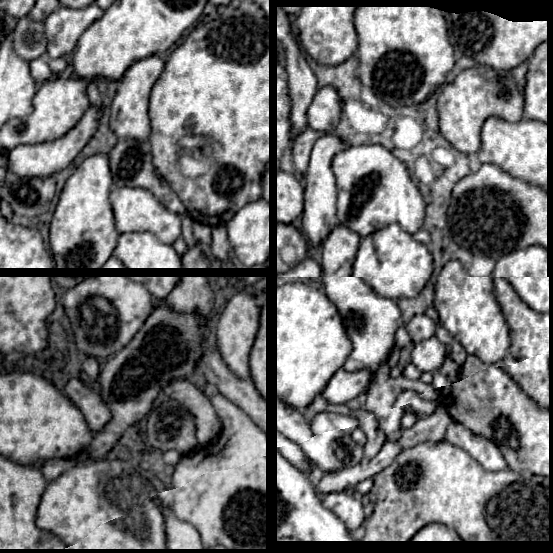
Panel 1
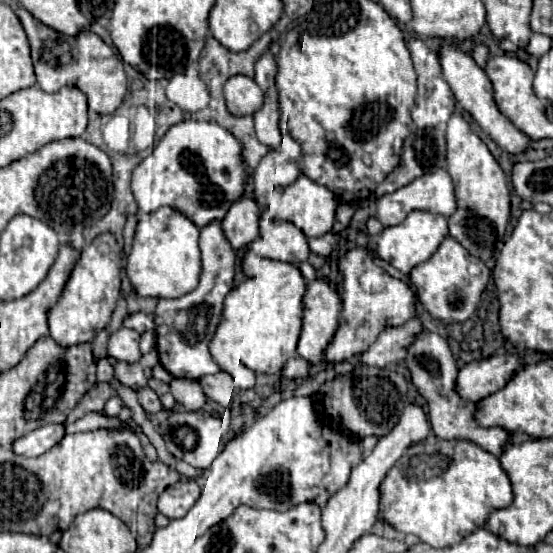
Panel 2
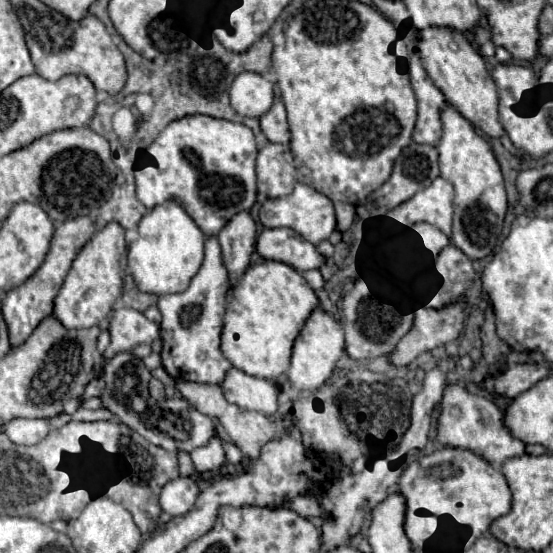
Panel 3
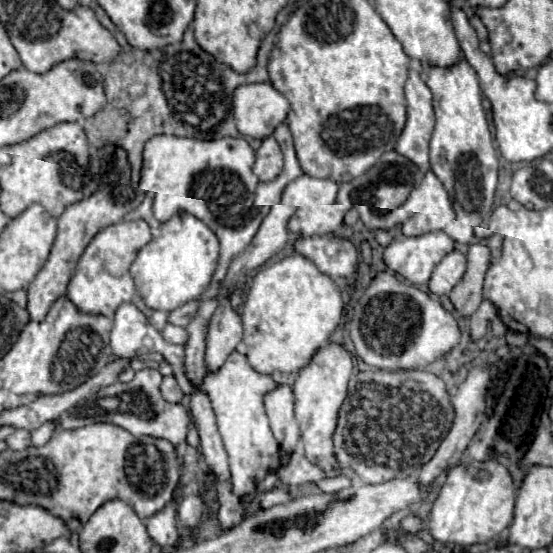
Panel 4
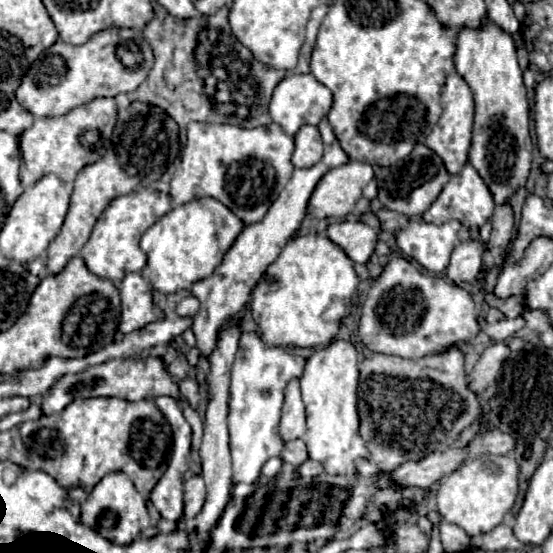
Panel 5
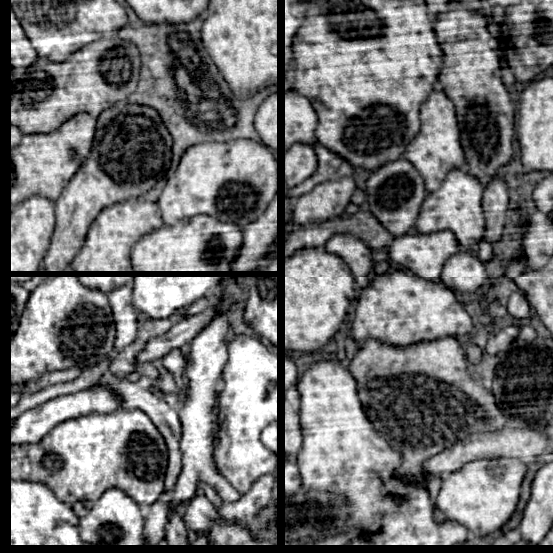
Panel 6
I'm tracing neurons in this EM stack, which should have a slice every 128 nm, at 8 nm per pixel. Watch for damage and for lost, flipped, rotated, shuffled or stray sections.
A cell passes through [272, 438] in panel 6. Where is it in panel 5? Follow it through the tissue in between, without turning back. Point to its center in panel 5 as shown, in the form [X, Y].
[294, 452]

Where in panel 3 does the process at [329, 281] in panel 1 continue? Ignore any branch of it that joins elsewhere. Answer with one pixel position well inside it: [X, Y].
[192, 323]

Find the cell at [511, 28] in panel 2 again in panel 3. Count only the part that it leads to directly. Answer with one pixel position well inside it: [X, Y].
[516, 25]

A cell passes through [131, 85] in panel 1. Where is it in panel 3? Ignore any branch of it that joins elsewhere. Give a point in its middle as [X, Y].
[430, 101]

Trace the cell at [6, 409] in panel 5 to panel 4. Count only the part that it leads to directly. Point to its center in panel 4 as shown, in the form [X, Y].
[21, 439]

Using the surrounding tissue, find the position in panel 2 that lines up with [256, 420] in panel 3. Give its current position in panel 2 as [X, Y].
[258, 410]

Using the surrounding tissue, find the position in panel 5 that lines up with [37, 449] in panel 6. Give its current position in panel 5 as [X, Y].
[40, 429]

